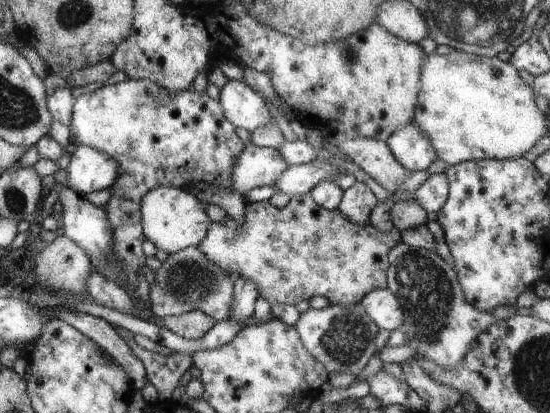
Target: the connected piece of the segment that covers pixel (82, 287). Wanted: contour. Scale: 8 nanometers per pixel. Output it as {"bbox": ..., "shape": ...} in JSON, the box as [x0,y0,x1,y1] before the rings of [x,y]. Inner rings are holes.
{"bbox":[35,235,94,298],"shape":[[[67,235],[57,237],[35,256],[37,287],[53,287],[88,298],[86,280],[94,269],[88,252]]]}

